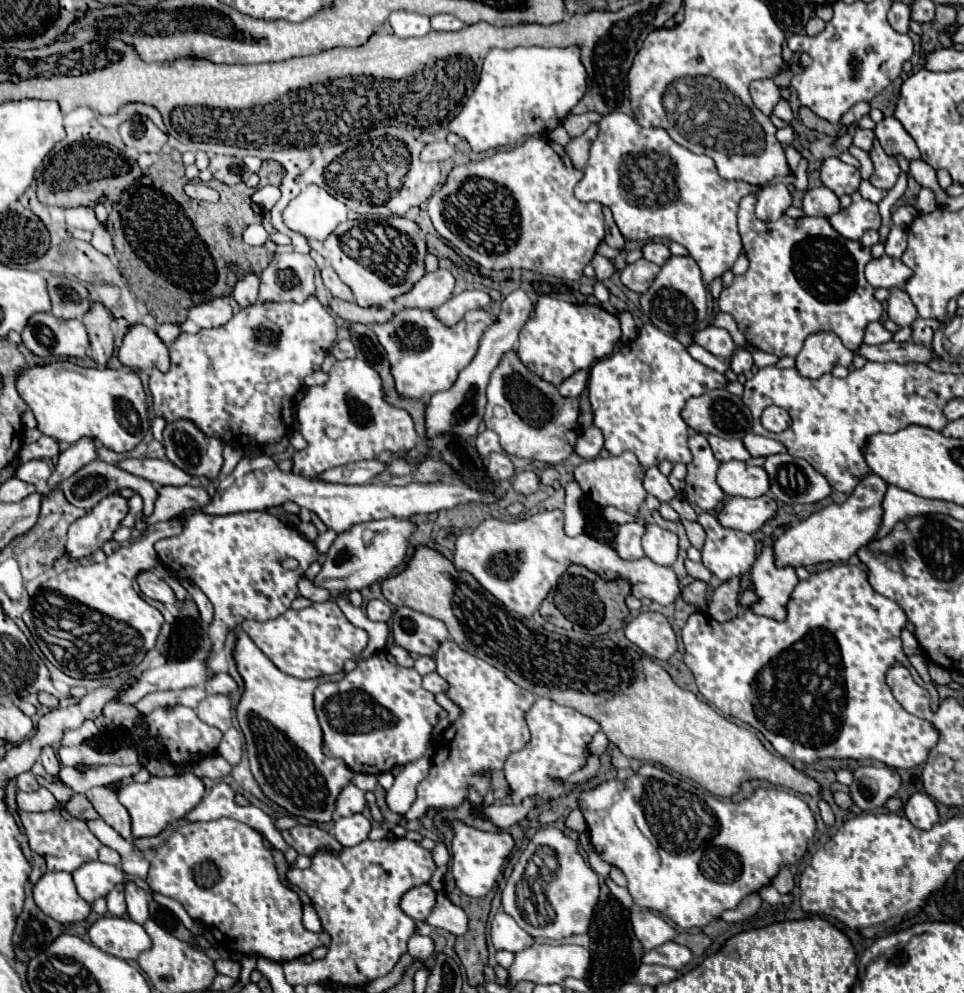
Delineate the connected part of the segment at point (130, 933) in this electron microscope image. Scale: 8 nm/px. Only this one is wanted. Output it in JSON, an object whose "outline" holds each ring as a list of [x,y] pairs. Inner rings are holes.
{"outline":[[[100,917],[88,929],[88,935],[96,947],[126,961],[136,961],[142,951],[152,947],[144,927],[130,917]]]}

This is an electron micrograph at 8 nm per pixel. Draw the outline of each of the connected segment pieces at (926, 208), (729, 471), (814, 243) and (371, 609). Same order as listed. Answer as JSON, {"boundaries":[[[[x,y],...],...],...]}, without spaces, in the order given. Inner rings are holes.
{"boundaries":[[[[928,187],[920,189],[916,209],[918,209],[918,213],[930,213],[932,209],[936,209],[936,195],[932,189],[928,189]]],[[[728,461],[718,469],[720,489],[734,497],[762,497],[770,491],[770,479],[764,467],[752,467],[744,461]]],[[[746,195],[740,201],[738,227],[750,267],[744,275],[736,275],[730,287],[722,289],[718,307],[722,313],[730,313],[736,319],[738,329],[752,347],[778,357],[796,357],[808,335],[832,331],[850,351],[856,351],[862,345],[866,325],[882,317],[882,305],[874,299],[874,287],[864,279],[864,267],[872,261],[870,247],[840,237],[832,225],[828,225],[826,217],[802,217],[796,221],[784,215],[774,223],[764,223],[754,215],[754,195]]],[[[372,599],[372,601],[368,601],[368,605],[366,605],[366,615],[372,619],[372,621],[390,621],[390,617],[392,617],[392,609],[390,609],[390,605],[386,605],[384,601],[380,601],[380,599]]]]}

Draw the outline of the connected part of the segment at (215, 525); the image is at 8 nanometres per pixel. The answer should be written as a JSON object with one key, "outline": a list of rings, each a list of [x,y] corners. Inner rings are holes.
{"outline":[[[188,509],[182,533],[160,539],[156,553],[164,567],[178,579],[190,579],[198,585],[214,605],[214,625],[208,629],[208,659],[224,647],[226,635],[238,629],[242,621],[276,619],[282,615],[298,595],[298,581],[310,563],[318,559],[314,543],[266,511],[208,515],[202,509]],[[284,557],[298,559],[298,569],[284,569],[280,565]]]}

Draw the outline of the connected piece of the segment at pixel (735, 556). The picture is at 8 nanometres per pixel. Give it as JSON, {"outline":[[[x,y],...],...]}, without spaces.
{"outline":[[[700,513],[698,523],[706,531],[702,563],[722,581],[740,577],[752,569],[756,559],[756,539],[748,533],[726,529],[710,513]]]}

